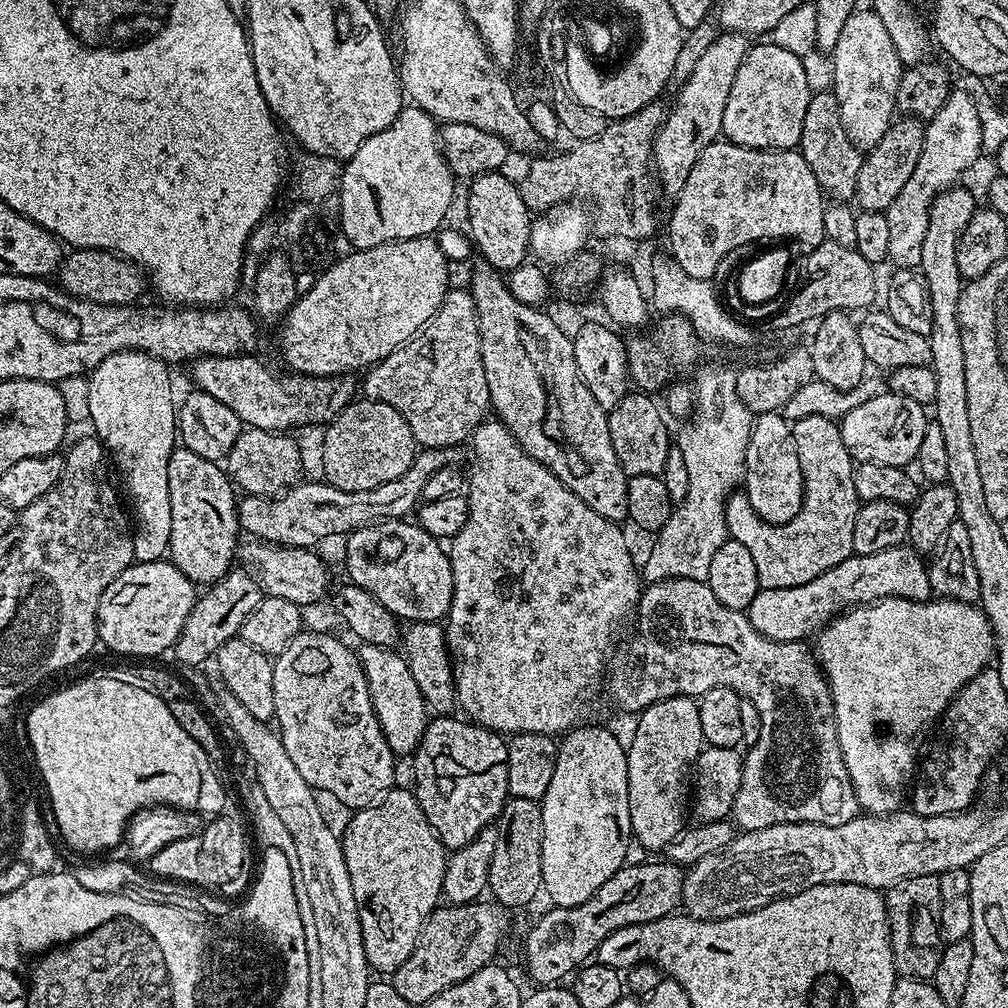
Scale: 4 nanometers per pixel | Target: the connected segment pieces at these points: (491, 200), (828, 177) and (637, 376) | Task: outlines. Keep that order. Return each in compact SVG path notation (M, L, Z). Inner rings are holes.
M500 171L475 177L469 184L472 185L468 188L467 231L475 251L481 252L484 262L507 274L529 259L533 213L522 202L518 185L508 181Z
M813 91L806 106L806 118L802 122L802 138L798 151L802 154L802 158L806 158L806 166L814 170L814 178L818 178L821 188L833 201L848 202L855 197L858 170L862 170L864 156L861 149L856 148L854 142L850 142L842 126L840 107L831 91Z
M664 314L659 317L660 325L653 332L648 332L645 336L636 336L631 341L627 341L628 375L631 383L637 389L648 394L656 394L656 391L667 389L669 385L677 379L679 372L688 372L696 364L696 359L700 356L701 337L696 334L696 327L688 321L685 316L679 314Z

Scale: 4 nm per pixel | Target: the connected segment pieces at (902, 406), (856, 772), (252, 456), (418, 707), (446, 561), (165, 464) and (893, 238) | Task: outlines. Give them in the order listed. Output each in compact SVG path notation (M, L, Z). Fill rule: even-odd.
M885 391L878 398L870 398L870 402L862 402L862 406L854 406L850 414L839 420L842 442L846 442L853 461L908 468L922 447L922 438L926 438L930 416L924 412L927 412L925 405L913 402L899 392Z
M888 596L873 604L861 604L829 620L814 640L815 655L832 688L836 733L857 805L874 816L901 811L903 804L900 803L903 800L905 803L918 768L916 751L924 740L924 731L932 716L939 717L945 712L948 701L954 699L973 676L989 667L996 655L996 633L992 631L992 621L983 608L961 600L933 602L930 598L908 601Z
M245 427L234 442L233 449L230 450L226 459L226 471L233 481L245 493L254 496L273 497L284 491L285 488L292 487L301 479L300 476L300 448L291 440L291 435L281 434L279 432L267 432L266 430L258 430L257 428Z
M363 643L357 651L363 672L366 674L367 688L370 690L371 704L376 717L383 728L384 737L393 755L413 755L421 742L421 736L428 725L430 712L422 698L418 684L409 670L408 661L392 648L380 647L377 644Z
M407 519L382 520L349 532L346 543L347 579L374 594L386 610L396 615L397 621L440 622L447 617L454 598L452 563L445 545L419 523Z
M145 352L110 354L87 377L89 382L89 421L104 445L111 463L120 471L134 513L135 563L154 562L168 556L170 546L170 454L178 446L177 401L172 401L169 365Z
M953 90L948 101L938 114L927 121L922 142L922 154L918 157L918 166L914 166L914 174L906 186L890 202L887 210L890 222L890 254L888 260L896 263L897 269L919 269L922 258L922 238L926 238L926 228L930 218L932 204L936 197L948 188L961 183L960 175L968 172L982 156L982 127L978 120L978 110L971 96L963 90Z

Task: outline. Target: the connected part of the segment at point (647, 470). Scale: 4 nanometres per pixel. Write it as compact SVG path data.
M636 390L624 396L622 402L608 412L610 440L627 477L638 474L660 476L666 466L666 454L670 447L668 424L664 421L662 408L660 413L659 406L652 400L655 399L651 395Z

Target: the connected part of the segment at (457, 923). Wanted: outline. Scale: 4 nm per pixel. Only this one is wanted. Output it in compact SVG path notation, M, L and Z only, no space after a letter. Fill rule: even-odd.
M484 903L438 906L429 914L414 946L414 954L410 954L410 958L406 958L400 969L390 976L394 990L398 990L406 1002L423 1006L430 1002L430 998L434 998L434 994L450 990L450 986L470 978L470 974L497 959L496 951L508 932L510 912L503 904Z

